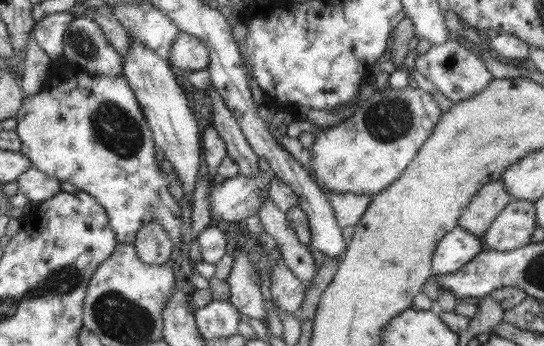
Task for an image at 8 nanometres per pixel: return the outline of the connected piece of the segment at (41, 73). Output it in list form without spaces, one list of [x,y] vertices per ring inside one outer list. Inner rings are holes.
[[[33,31],[29,33],[28,39],[25,60],[23,61],[25,72],[20,81],[23,92],[26,95],[34,95],[37,94],[37,91],[41,90],[47,75],[49,74],[52,58],[38,45],[37,40],[33,35]]]

